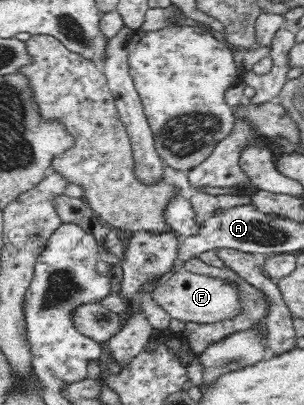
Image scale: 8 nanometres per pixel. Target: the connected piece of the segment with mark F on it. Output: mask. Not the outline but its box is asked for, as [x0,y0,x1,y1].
[151,269,241,323]

